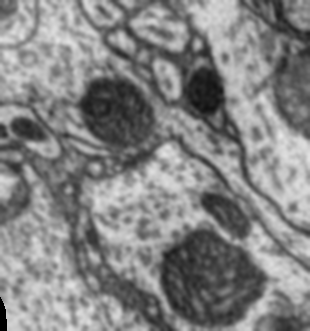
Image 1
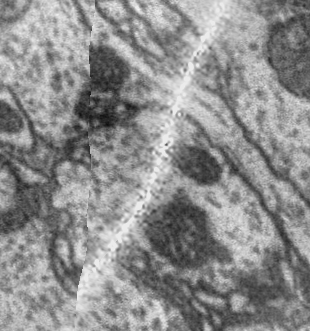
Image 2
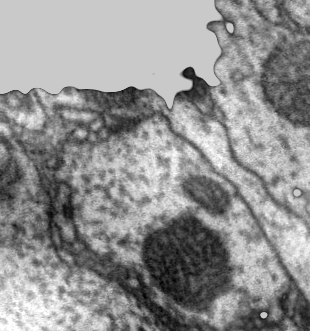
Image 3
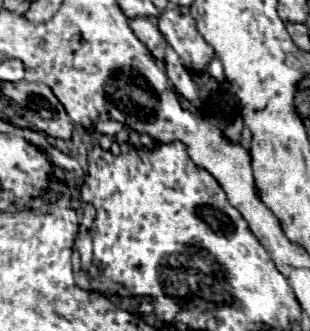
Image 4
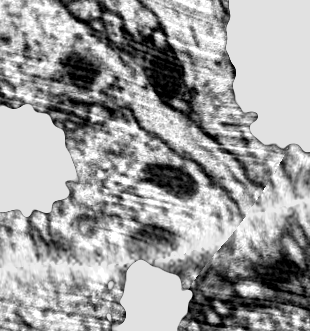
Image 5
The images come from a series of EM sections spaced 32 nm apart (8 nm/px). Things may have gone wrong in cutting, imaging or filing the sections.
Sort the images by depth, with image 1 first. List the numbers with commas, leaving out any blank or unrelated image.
1, 3, 4, 2, 5

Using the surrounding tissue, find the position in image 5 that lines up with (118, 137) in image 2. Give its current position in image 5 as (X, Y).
(93, 140)

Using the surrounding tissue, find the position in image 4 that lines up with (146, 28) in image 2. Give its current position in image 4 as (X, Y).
(179, 61)

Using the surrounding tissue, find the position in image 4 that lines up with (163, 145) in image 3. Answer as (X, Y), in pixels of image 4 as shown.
(181, 171)

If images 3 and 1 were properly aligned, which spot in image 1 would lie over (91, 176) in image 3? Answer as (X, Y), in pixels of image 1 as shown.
(112, 202)

